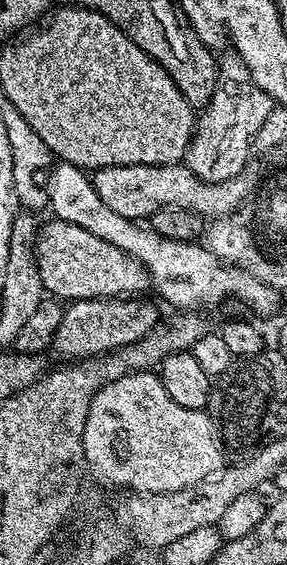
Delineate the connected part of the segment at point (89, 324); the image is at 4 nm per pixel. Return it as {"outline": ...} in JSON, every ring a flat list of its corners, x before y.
{"outline":[[122,297,120,299,78,299,76,301,70,302,68,306,62,310,61,320,59,321,59,329,55,329,55,337,53,338,52,350,54,352,58,351,62,355,62,360,65,361,85,361,90,357,101,357,106,353,112,353,119,350,120,347,126,347,131,345,135,341,139,341,139,337,143,337,148,333,153,326,157,324,159,318,159,312,157,312,157,307,153,303,148,303,148,298,145,297]]}

